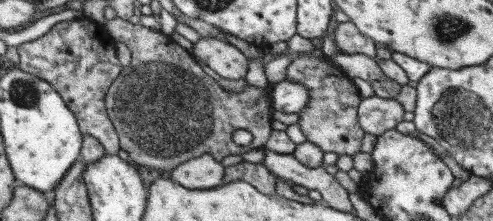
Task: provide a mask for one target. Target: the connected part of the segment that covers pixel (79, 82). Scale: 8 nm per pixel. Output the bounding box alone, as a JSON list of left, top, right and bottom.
[16,17,122,154]

